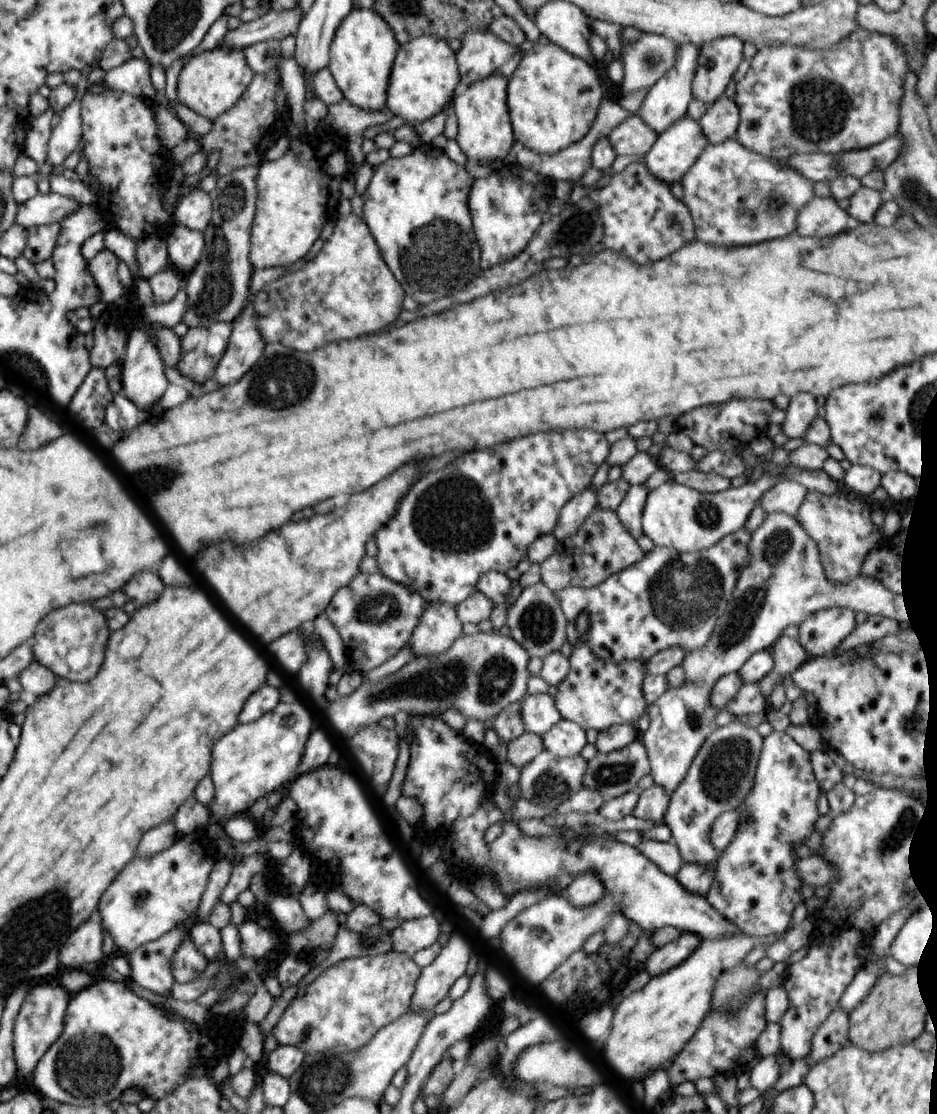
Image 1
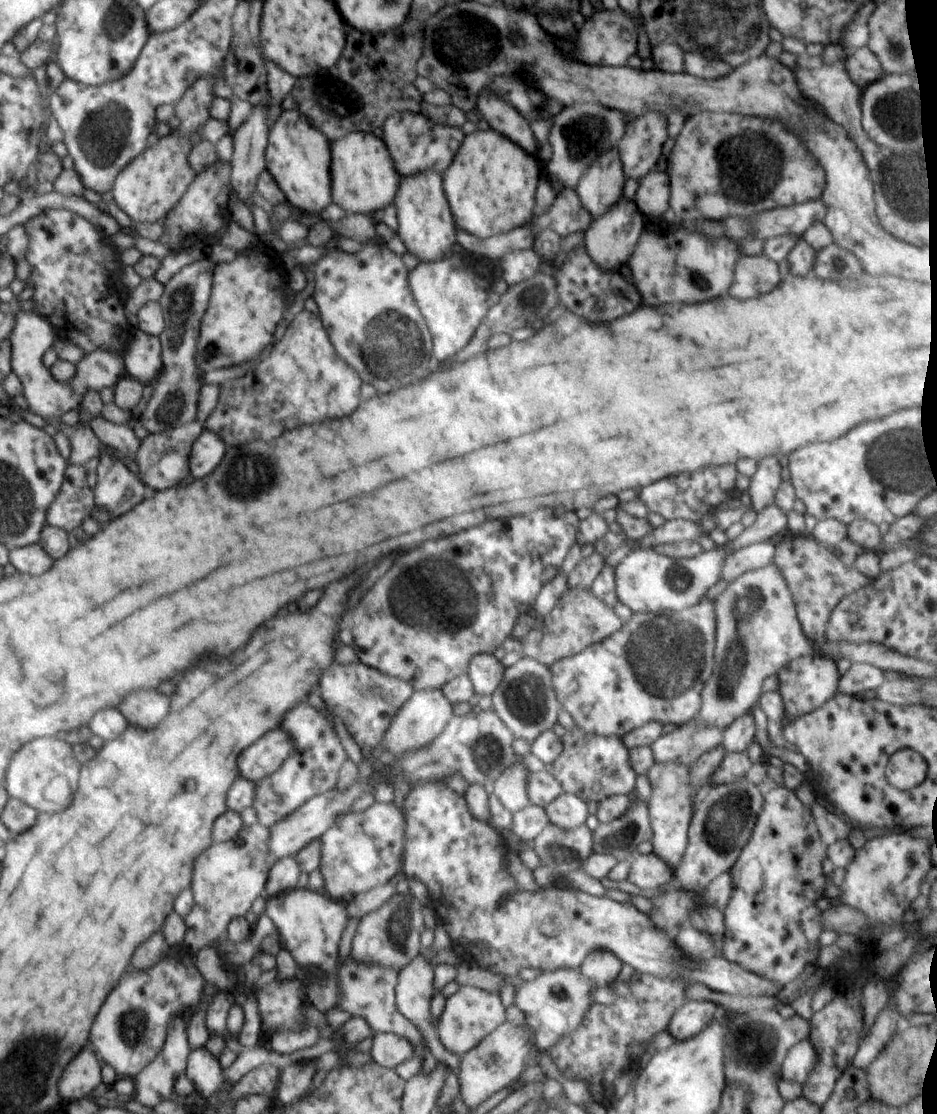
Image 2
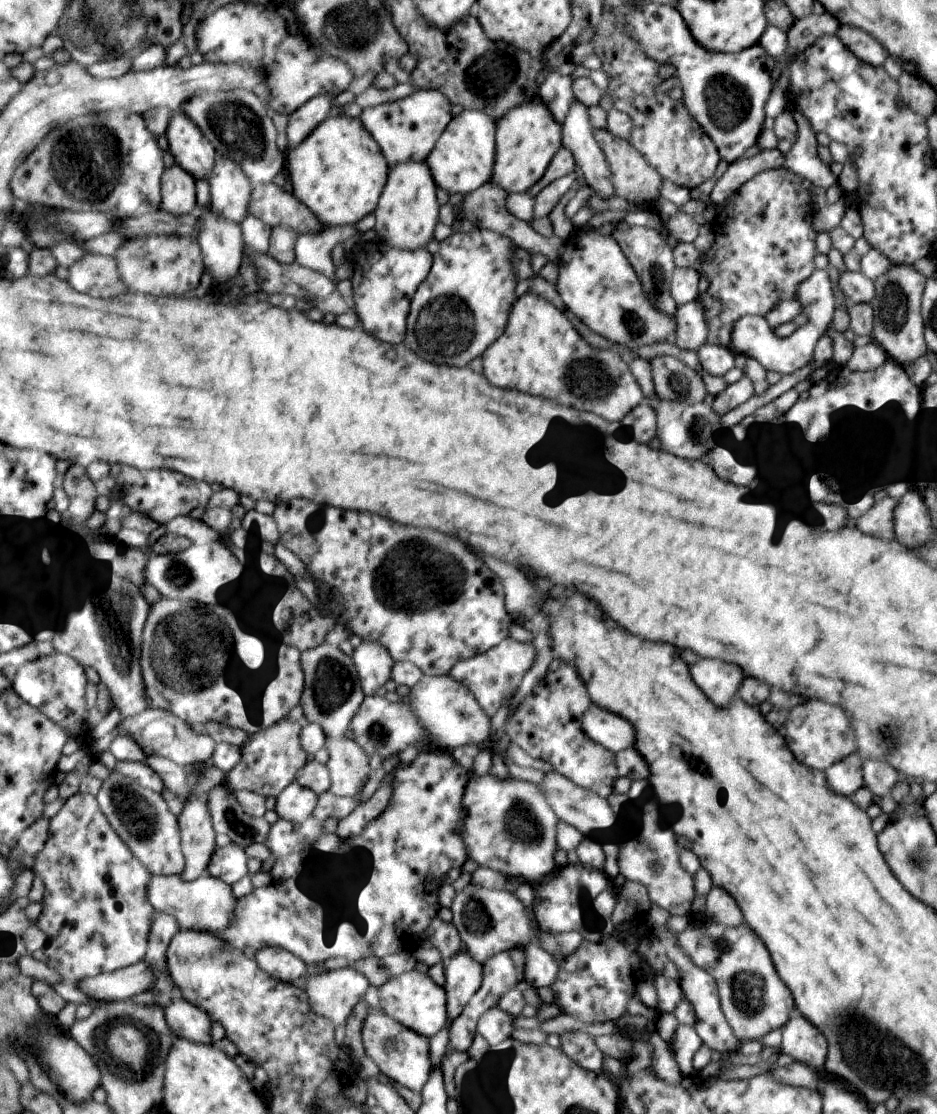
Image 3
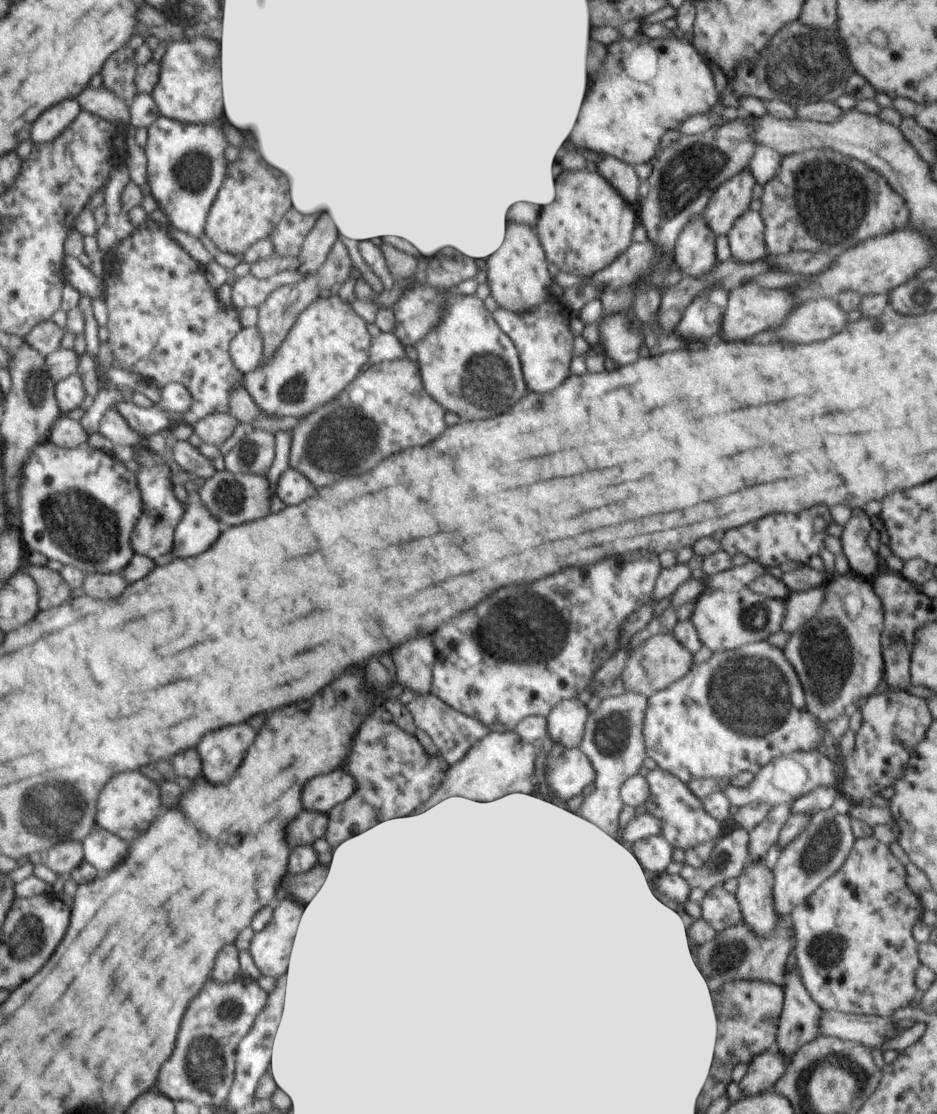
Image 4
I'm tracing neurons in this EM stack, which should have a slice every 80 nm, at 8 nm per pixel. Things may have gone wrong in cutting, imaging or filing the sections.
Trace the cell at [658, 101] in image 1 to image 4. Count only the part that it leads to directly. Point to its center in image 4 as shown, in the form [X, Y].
[695, 254]

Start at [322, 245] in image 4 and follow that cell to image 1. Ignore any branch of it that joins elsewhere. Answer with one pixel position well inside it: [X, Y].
[334, 1]

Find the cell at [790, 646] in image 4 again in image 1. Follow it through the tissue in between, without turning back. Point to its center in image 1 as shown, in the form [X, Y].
[783, 584]

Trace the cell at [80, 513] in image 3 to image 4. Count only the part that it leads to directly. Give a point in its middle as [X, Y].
[865, 561]

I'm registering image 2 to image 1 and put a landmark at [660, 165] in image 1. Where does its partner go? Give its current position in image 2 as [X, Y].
[598, 239]

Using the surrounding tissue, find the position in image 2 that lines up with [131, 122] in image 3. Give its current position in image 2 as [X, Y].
[700, 125]

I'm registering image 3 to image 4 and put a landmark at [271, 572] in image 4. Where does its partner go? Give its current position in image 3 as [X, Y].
[662, 508]

